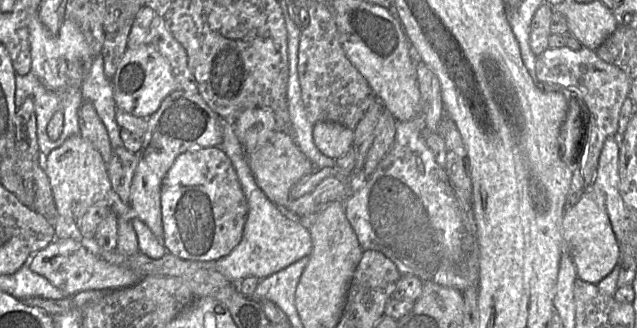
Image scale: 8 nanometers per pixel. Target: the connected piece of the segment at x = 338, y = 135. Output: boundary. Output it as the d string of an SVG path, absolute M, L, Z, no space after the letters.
M320 121L313 125L313 141L321 153L337 160L353 145L354 131L329 121Z

